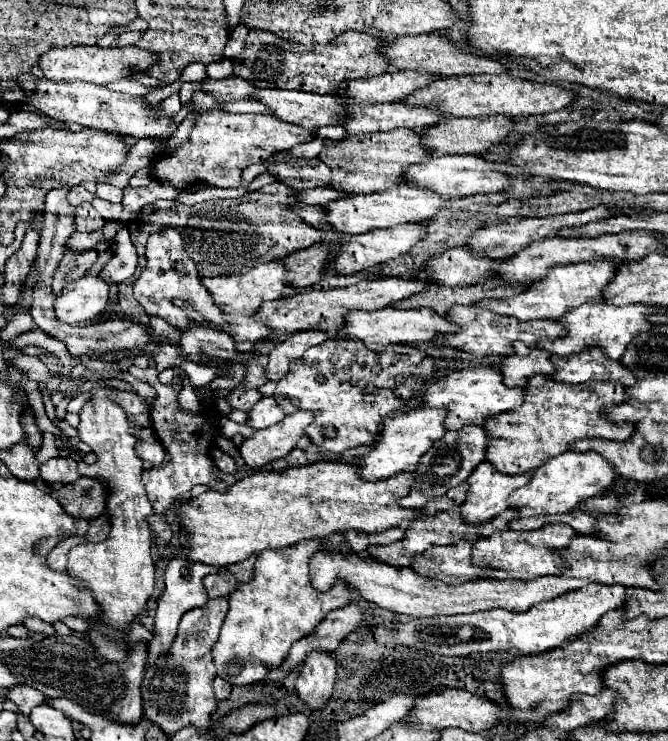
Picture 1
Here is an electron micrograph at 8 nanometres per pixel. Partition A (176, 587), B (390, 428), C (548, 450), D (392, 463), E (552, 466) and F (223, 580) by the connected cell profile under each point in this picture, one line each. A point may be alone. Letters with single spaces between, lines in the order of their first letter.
A
B D
C
E
F

